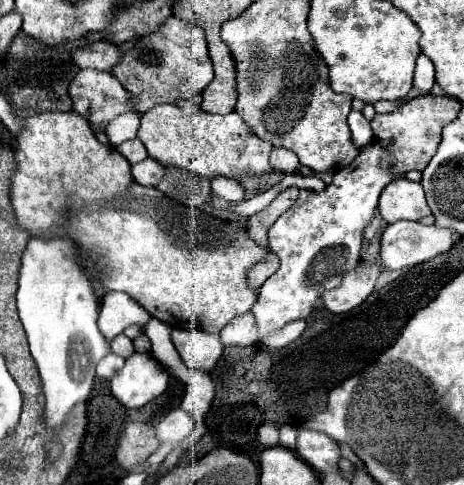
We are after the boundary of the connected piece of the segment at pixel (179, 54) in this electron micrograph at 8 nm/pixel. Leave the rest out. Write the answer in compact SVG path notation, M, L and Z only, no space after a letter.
M169 17L153 35L141 37L131 49L127 49L111 73L131 93L133 109L145 113L155 105L191 99L195 93L201 93L213 79L213 65L203 29L177 17Z

